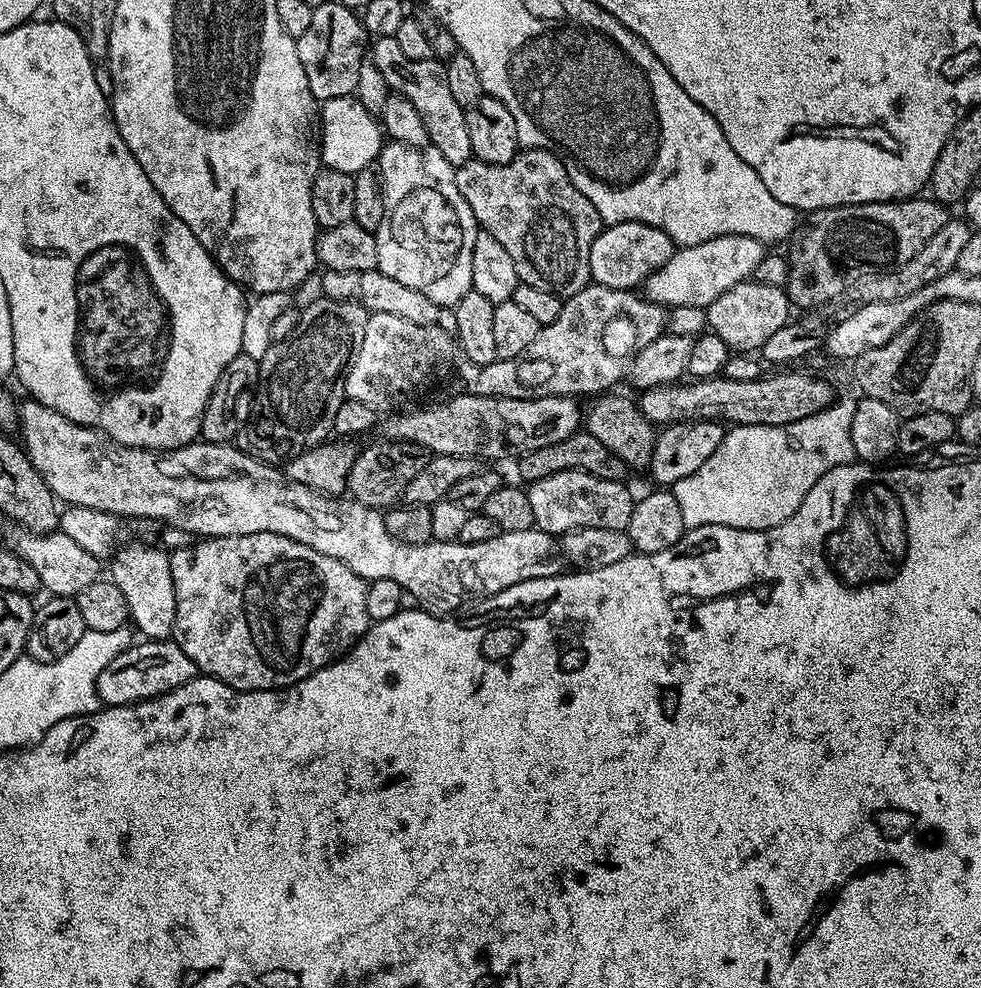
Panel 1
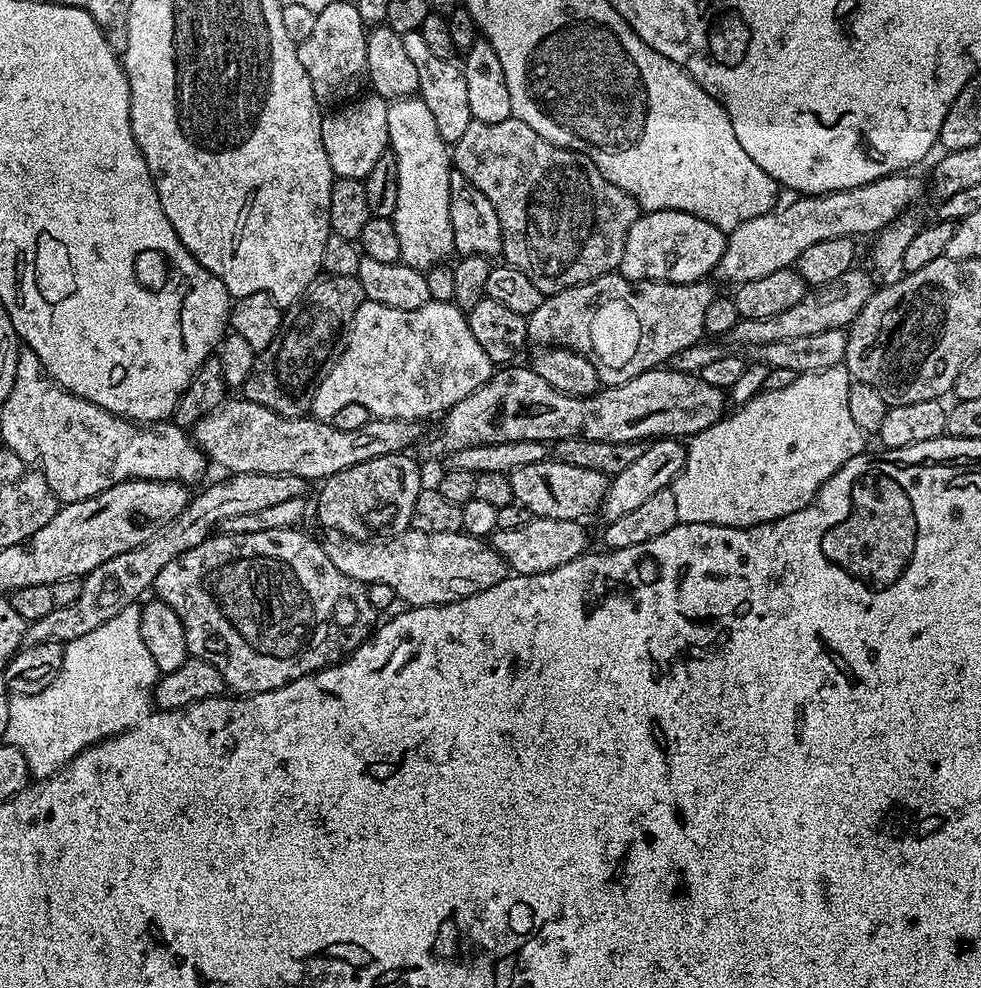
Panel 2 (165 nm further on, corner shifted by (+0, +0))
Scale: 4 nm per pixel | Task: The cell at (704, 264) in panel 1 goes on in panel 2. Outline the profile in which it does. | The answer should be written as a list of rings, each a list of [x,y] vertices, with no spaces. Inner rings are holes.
[[[896,173],[850,191],[800,196],[788,206],[781,205],[765,215],[740,223],[727,235],[726,250],[716,266],[715,277],[739,286],[772,274],[774,270],[791,267],[804,250],[816,243],[834,238],[875,235],[899,219],[909,209],[907,207],[923,194],[924,188],[926,192],[925,181],[923,184],[912,175],[916,174]]]

